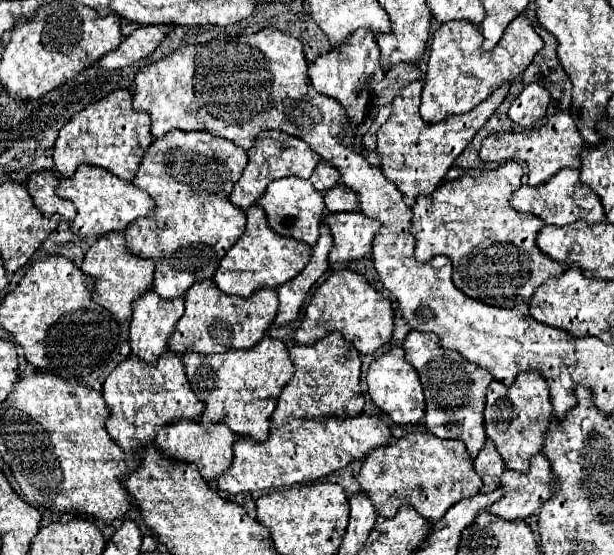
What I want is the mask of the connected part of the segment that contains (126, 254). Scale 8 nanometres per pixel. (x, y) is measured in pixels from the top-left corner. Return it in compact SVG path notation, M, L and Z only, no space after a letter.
M110 232L98 238L98 242L88 248L80 270L96 278L96 290L92 294L96 304L110 310L120 320L132 318L132 302L146 294L154 282L154 262L134 256L126 246L124 232Z

